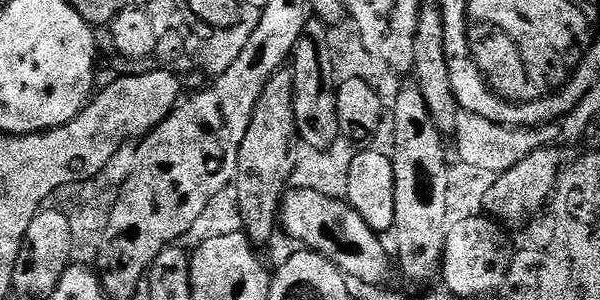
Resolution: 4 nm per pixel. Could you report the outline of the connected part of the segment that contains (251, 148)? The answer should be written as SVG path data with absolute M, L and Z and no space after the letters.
M284 67L273 74L264 86L239 151L235 184L239 189L244 230L255 245L271 240L275 229L277 230L285 192L295 173L293 147L297 136L294 77L292 70Z

